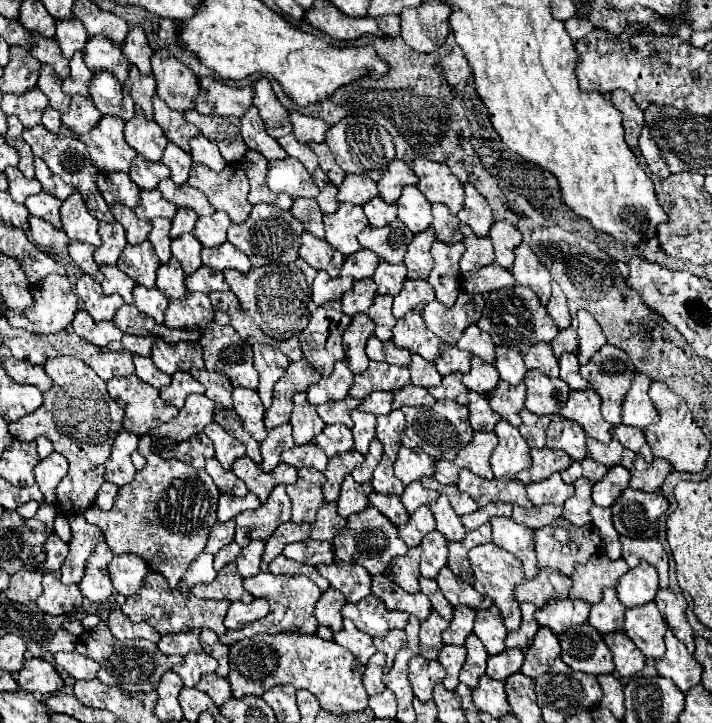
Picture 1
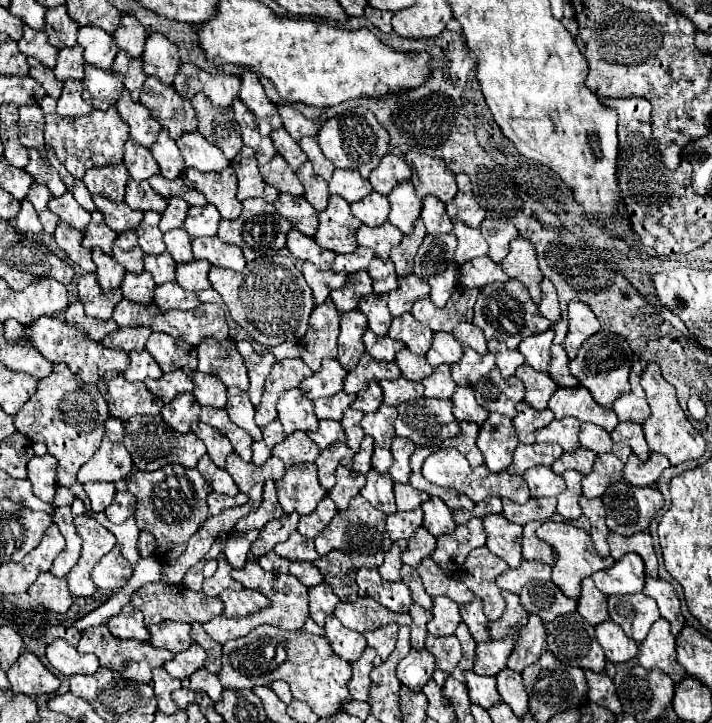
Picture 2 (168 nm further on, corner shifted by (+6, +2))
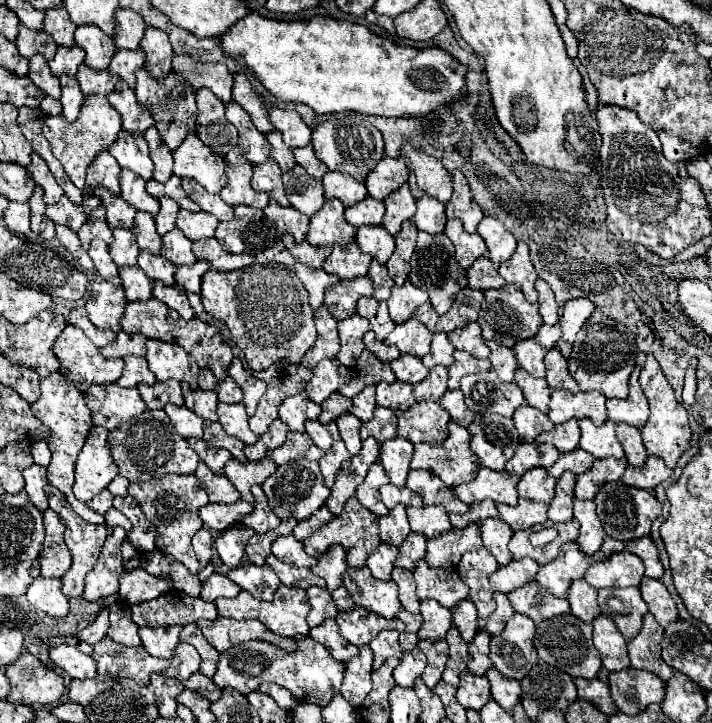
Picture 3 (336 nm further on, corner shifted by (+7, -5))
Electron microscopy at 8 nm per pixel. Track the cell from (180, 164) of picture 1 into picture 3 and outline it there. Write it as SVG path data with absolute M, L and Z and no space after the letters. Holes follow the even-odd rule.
M156 127L148 129L144 133L146 141L148 141L148 151L150 151L150 159L154 161L154 179L164 183L170 179L172 175L172 165L174 165L174 159L172 159L172 151L164 145L160 133L156 133Z

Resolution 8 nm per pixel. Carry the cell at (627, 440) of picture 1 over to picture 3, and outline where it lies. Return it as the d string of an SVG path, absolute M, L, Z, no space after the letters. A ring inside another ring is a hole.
M618 423L616 425L616 437L624 447L624 455L626 455L628 463L634 467L642 467L648 459L648 451L642 443L640 431L628 423Z

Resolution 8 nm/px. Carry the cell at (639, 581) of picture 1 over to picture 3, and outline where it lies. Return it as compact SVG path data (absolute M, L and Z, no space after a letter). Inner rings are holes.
M624 551L614 553L604 561L596 561L596 565L590 565L588 573L584 575L584 579L596 589L640 585L642 577L644 577L644 565L640 557Z

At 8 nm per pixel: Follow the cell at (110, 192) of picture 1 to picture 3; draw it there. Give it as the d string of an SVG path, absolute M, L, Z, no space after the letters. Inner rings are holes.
M108 151L98 153L96 161L92 161L92 165L88 167L84 193L92 193L94 187L98 187L98 185L110 189L112 193L120 193L118 175L120 175L120 165L116 163L116 159Z

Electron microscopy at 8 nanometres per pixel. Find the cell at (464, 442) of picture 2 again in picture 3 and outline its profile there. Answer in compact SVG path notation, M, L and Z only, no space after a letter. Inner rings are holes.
M450 421L448 437L440 445L416 443L412 469L430 469L434 471L448 487L468 483L476 477L480 463L478 457L470 451L470 433L466 427Z

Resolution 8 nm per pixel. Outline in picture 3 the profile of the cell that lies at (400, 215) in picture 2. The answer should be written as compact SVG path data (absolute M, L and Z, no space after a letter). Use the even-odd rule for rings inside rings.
M404 183L400 189L396 189L392 195L388 195L384 199L384 203L386 203L386 215L384 215L382 225L386 227L386 231L390 235L396 235L400 231L400 225L406 219L414 217L414 213L416 213L416 199L412 197L408 183Z

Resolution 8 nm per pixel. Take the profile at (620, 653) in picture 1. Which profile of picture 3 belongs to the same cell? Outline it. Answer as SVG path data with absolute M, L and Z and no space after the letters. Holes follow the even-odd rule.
M600 615L596 621L592 621L592 625L594 625L594 645L600 651L602 665L608 671L628 669L630 659L626 651L626 639L622 637L614 621L610 621L606 615Z

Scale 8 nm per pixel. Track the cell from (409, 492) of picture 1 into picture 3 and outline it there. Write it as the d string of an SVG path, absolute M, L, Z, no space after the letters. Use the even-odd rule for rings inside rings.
M388 483L388 485L382 485L382 487L380 487L380 497L382 497L384 505L386 505L388 509L392 509L392 507L396 507L398 503L408 505L408 503L410 503L410 497L412 497L412 491L410 491L408 487L402 487L402 489L400 489L400 487Z

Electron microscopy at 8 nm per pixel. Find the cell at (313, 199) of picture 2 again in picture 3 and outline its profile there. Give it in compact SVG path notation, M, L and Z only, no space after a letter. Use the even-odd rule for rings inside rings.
M294 165L290 171L282 175L282 181L284 181L284 189L286 189L286 195L292 207L296 207L308 217L320 211L320 207L324 205L324 193L322 193L320 179L310 177L304 167Z

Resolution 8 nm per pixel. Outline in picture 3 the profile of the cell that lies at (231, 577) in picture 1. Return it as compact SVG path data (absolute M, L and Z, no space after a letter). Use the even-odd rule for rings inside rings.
M214 573L208 577L208 581L202 583L202 593L200 597L204 601L216 601L218 597L236 597L242 589L230 581L226 575L220 575L220 573Z

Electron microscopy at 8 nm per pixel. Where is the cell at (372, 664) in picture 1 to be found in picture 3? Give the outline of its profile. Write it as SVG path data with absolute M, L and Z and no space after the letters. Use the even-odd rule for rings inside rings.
M362 645L360 655L346 663L344 683L340 691L340 695L354 707L362 705L366 693L372 689L370 673L372 673L372 649L368 645Z

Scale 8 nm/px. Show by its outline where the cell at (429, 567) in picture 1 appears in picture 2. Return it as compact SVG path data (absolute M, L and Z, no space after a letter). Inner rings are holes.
M419 528L413 534L413 538L409 538L409 546L407 546L407 550L403 552L401 558L403 558L403 562L407 566L417 568L421 564L421 560L425 560L425 558L429 558L433 554L435 546L437 546L435 536L429 536L429 532L425 528Z

